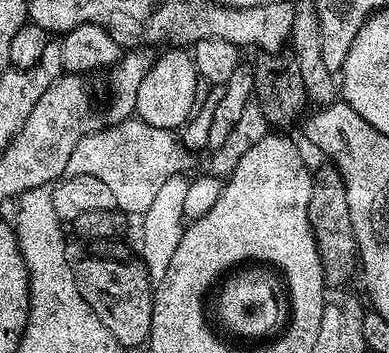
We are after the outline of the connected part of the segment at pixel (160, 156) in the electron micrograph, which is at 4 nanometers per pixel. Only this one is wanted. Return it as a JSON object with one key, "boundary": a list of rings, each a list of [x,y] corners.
{"boundary":[[[135,116],[124,117],[126,118],[121,122],[116,122],[105,130],[96,128],[85,134],[83,141],[77,144],[76,150],[83,150],[83,155],[92,159],[91,177],[96,182],[110,184],[115,209],[123,210],[129,216],[135,216],[135,214],[140,216],[150,208],[154,196],[168,180],[176,175],[183,175],[186,172],[184,170],[191,168],[193,155],[173,131],[166,128],[154,128],[154,124],[146,124],[141,118]]]}

